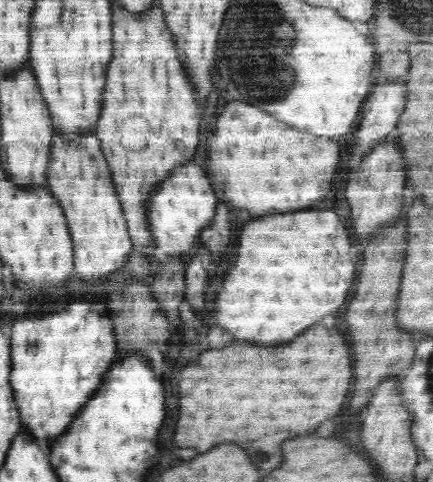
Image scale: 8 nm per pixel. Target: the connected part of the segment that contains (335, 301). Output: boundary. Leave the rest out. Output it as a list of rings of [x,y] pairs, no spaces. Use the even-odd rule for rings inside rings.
[[[295,211],[263,217],[247,223],[241,231],[235,263],[217,289],[213,319],[239,341],[251,341],[255,345],[291,341],[321,317],[337,311],[347,301],[353,281],[355,263],[351,255],[351,235],[333,211]]]

